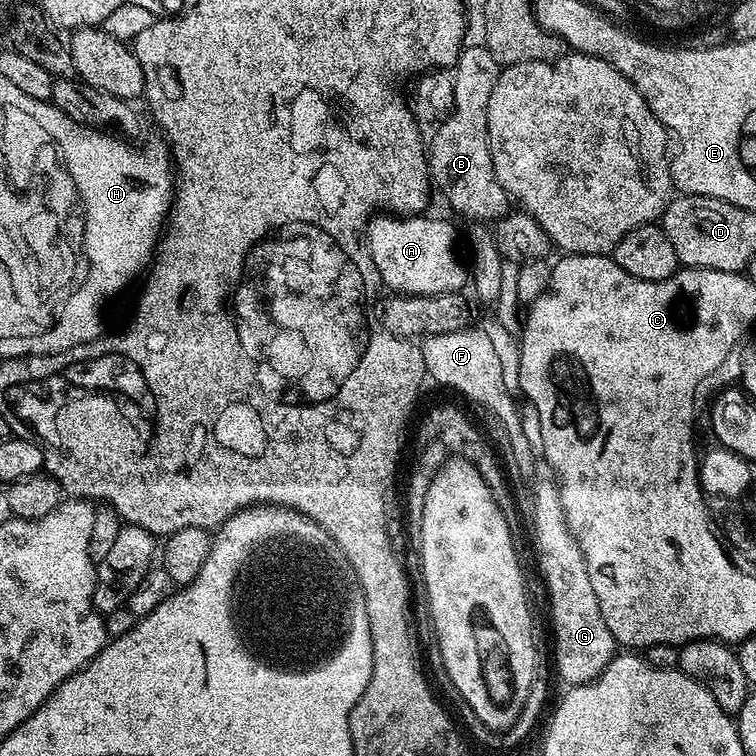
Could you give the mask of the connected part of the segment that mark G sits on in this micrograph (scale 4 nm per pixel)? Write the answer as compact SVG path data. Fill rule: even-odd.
M548 477L548 479L546 478L542 478L540 479L534 486L534 492L532 494L533 498L532 498L532 522L534 524L534 544L536 546L536 554L538 556L538 566L540 568L540 572L544 578L544 582L548 588L548 594L550 596L550 616L552 618L552 626L554 628L554 654L552 653L552 660L554 663L554 668L555 668L555 662L556 662L556 668L558 670L558 674L559 676L566 682L565 685L568 686L575 686L577 684L588 684L590 681L592 680L596 680L597 677L600 676L602 670L605 669L605 666L609 664L609 662L613 659L613 657L616 655L616 651L618 648L617 642L616 640L613 638L613 635L610 634L610 628L606 625L606 620L604 617L602 617L602 610L599 609L599 605L598 605L598 600L595 597L595 593L594 593L594 586L591 585L590 583L590 574L587 573L586 571L586 562L585 562L585 556L582 554L582 550L581 548L578 546L577 544L577 540L575 538L573 538L573 534L571 532L571 530L569 529L569 524L567 522L565 522L565 511L562 510L562 502L561 502L561 496L560 496L560 490L559 490L559 485L556 484L556 482L553 479L550 479Z

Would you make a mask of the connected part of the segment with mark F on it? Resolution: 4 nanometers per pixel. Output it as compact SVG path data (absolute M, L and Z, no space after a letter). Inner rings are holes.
M477 326L455 331L452 334L434 334L423 337L420 352L424 356L424 371L432 375L444 388L453 388L461 392L468 400L473 400L480 408L485 408L508 435L508 444L512 447L512 456L522 468L534 464L530 452L530 442L523 433L521 409L512 401L512 392L504 381L504 364L496 344Z

